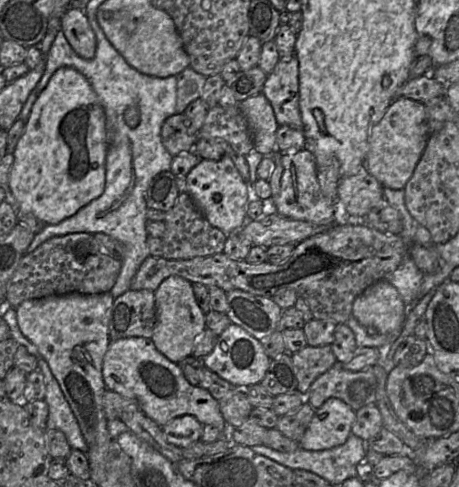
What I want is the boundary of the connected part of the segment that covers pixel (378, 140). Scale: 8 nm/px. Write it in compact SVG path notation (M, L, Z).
M408 98L393 99L382 119L370 130L368 152L363 165L383 187L404 189L421 158L428 137L425 105Z

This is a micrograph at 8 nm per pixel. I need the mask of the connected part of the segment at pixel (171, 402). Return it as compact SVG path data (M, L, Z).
M128 337L110 341L103 358L102 377L106 389L135 400L139 409L160 427L174 418L191 415L203 425L217 426L223 438L230 439L230 426L221 413L219 401L206 389L191 385L178 363L161 354L151 338Z

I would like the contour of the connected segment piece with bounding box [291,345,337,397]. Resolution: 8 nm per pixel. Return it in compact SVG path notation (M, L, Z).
M330 345L309 346L291 354L296 368L297 391L306 397L313 381L330 369L337 361Z

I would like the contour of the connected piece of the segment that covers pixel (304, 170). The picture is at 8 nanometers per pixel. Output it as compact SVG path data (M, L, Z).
M303 149L295 154L282 154L280 193L274 200L276 211L294 220L308 221L317 225L338 225L335 223L334 200L323 195L317 180L317 165L315 156Z

